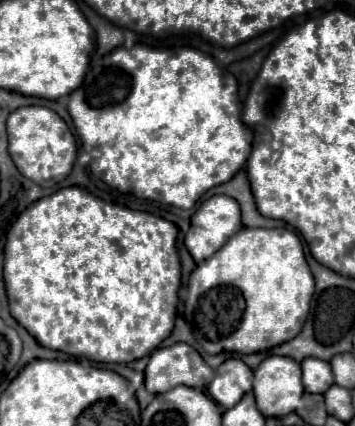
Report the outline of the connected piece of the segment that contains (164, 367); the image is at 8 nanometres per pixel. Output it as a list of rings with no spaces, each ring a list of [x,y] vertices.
[[[187,343],[155,349],[145,369],[145,387],[149,393],[165,393],[177,385],[205,389],[213,381],[213,369]]]

